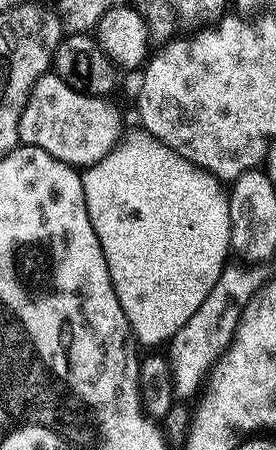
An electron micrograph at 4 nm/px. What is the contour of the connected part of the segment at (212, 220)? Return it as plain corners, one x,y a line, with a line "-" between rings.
126,132
106,157
88,166
81,182
91,227
99,235
99,247
103,247
103,259
107,259
115,295
119,295
119,307
127,315
138,346
164,346
199,311
230,260
229,194
214,173
188,161
152,134
136,132

